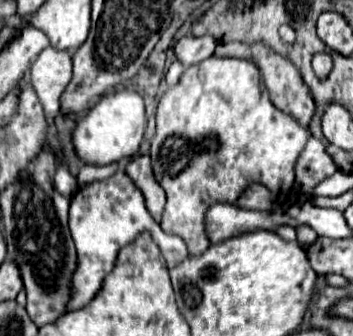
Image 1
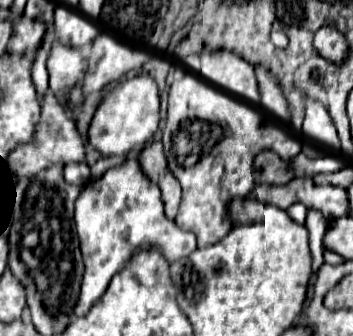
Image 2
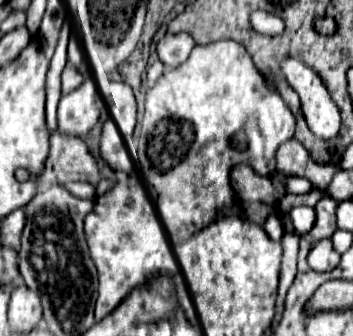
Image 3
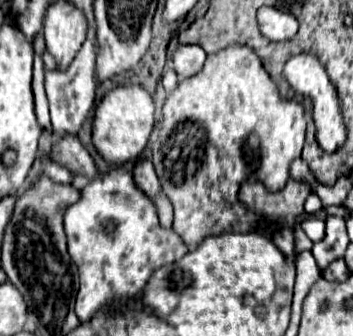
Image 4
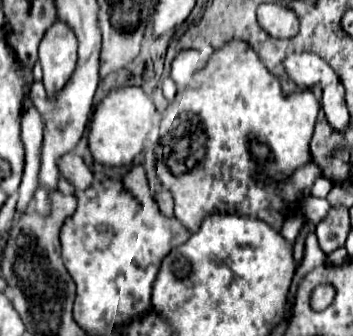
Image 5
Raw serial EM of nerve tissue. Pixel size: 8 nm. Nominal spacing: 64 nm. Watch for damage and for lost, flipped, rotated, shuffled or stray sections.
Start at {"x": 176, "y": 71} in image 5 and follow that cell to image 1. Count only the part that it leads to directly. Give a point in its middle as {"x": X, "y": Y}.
{"x": 191, "y": 50}

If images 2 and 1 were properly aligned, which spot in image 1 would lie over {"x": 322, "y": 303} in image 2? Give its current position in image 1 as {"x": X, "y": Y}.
{"x": 315, "y": 318}

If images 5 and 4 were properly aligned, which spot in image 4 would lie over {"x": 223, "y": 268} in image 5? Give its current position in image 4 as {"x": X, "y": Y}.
{"x": 222, "y": 278}

